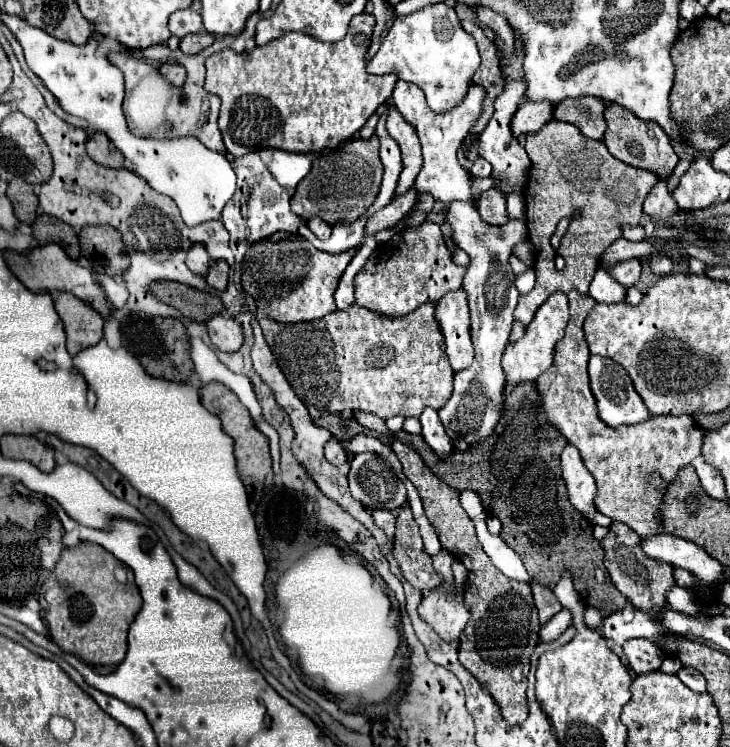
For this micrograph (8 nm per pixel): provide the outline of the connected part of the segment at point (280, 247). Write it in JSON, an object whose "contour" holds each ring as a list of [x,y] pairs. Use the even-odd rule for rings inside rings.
{"contour":[[[274,233],[248,247],[242,263],[242,289],[256,299],[258,319],[270,317],[278,323],[302,323],[336,311],[334,291],[350,263],[354,249],[340,255],[318,251],[296,233]]]}

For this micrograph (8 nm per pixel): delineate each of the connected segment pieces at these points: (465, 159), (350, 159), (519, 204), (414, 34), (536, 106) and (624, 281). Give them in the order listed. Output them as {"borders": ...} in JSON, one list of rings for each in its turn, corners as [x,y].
{"borders":[[[[469,133],[461,143],[457,157],[463,168],[470,172],[474,161],[478,158],[479,135]]],[[[372,135],[370,139],[350,139],[336,149],[326,149],[318,153],[308,177],[300,181],[296,193],[290,199],[292,211],[306,221],[318,215],[328,225],[354,223],[360,215],[368,211],[380,189],[384,167],[378,149],[380,149],[378,137]]],[[[508,195],[508,215],[510,219],[524,219],[526,207],[524,207],[524,197],[522,195]]],[[[448,3],[426,5],[406,17],[396,17],[380,51],[366,65],[368,73],[394,73],[398,79],[418,85],[434,113],[446,113],[464,101],[478,67],[480,53],[476,41],[462,29],[454,7]]],[[[524,101],[516,111],[516,115],[512,117],[512,125],[510,125],[512,135],[520,137],[522,133],[536,133],[544,123],[552,119],[552,111],[554,107],[548,101],[540,101],[540,103]]],[[[626,259],[626,261],[616,263],[608,273],[610,273],[620,285],[624,285],[624,287],[628,289],[628,287],[632,287],[632,285],[638,283],[638,279],[640,279],[640,269],[642,269],[642,265],[640,265],[638,259]]]]}

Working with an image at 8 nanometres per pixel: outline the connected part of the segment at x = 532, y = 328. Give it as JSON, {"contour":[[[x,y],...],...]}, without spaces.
{"contour":[[[552,293],[532,319],[532,323],[526,329],[526,335],[518,339],[516,343],[508,343],[504,357],[502,357],[502,369],[506,375],[506,387],[518,387],[520,383],[534,383],[542,373],[548,371],[552,365],[552,355],[554,355],[554,345],[564,337],[565,327],[568,323],[568,297],[566,293]]]}

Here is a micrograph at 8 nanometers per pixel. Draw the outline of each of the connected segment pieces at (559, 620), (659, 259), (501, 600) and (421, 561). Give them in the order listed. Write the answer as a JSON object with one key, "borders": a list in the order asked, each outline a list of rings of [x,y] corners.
{"borders":[[[[562,609],[558,615],[554,615],[540,631],[540,641],[548,643],[548,641],[554,641],[558,639],[572,623],[572,617],[570,617],[570,611],[568,609]]],[[[654,255],[650,259],[650,269],[656,275],[668,275],[668,273],[672,273],[672,261],[666,255]]],[[[358,411],[356,421],[362,427],[368,427],[372,431],[378,431],[380,435],[386,435],[392,439],[392,451],[398,455],[404,475],[414,483],[418,489],[424,511],[432,527],[436,529],[436,535],[442,543],[442,549],[446,549],[454,559],[460,559],[464,567],[468,569],[468,579],[464,587],[464,599],[466,607],[470,611],[470,619],[464,627],[464,633],[460,635],[460,663],[484,685],[484,689],[492,695],[496,705],[500,707],[500,713],[508,725],[520,725],[528,719],[528,705],[526,705],[526,675],[530,671],[530,655],[534,647],[538,645],[538,613],[532,599],[532,589],[528,583],[512,581],[504,577],[488,559],[488,555],[482,551],[474,525],[460,507],[458,491],[440,481],[428,465],[424,465],[422,457],[408,445],[400,443],[392,431],[384,425],[384,419]]],[[[408,505],[402,507],[402,511],[396,519],[396,535],[394,535],[392,555],[394,555],[396,563],[400,565],[404,579],[414,589],[418,589],[418,591],[432,589],[440,583],[440,577],[432,569],[432,557],[428,557],[422,549],[422,537],[418,533],[418,525],[412,519],[412,511]]]]}

